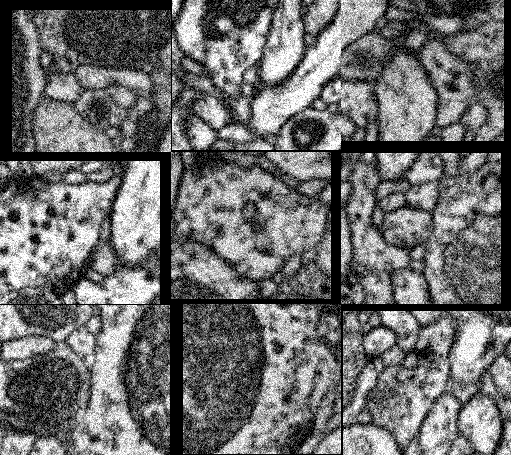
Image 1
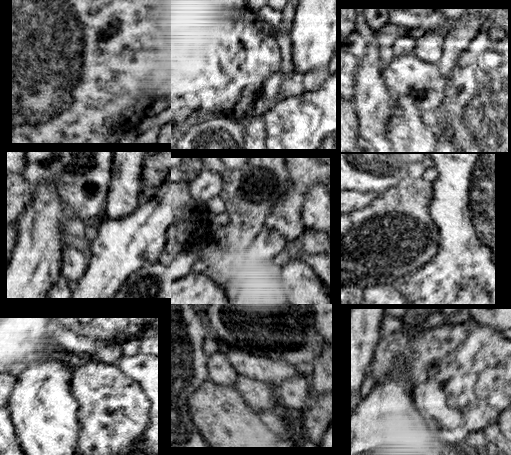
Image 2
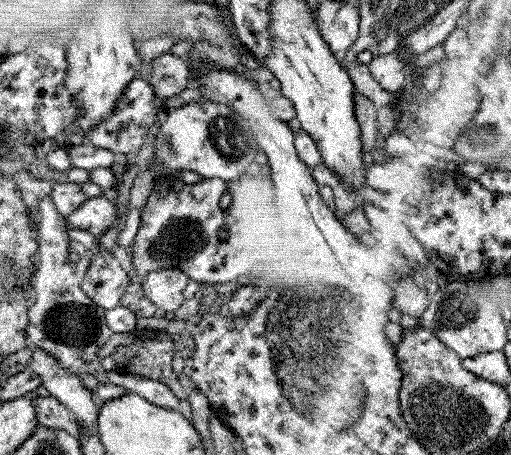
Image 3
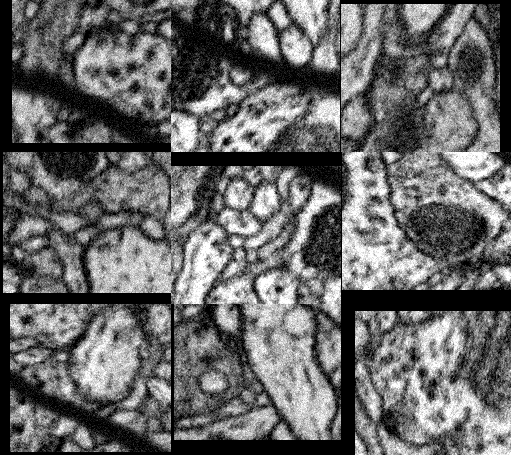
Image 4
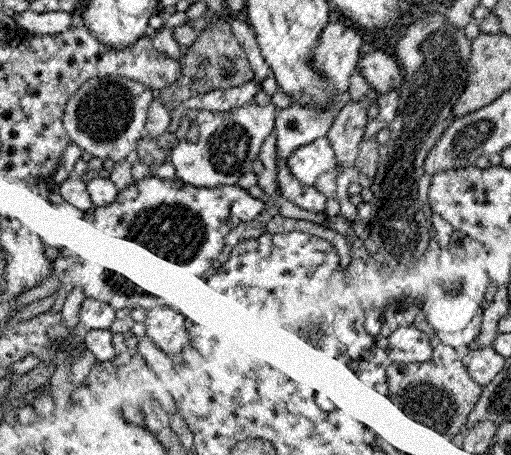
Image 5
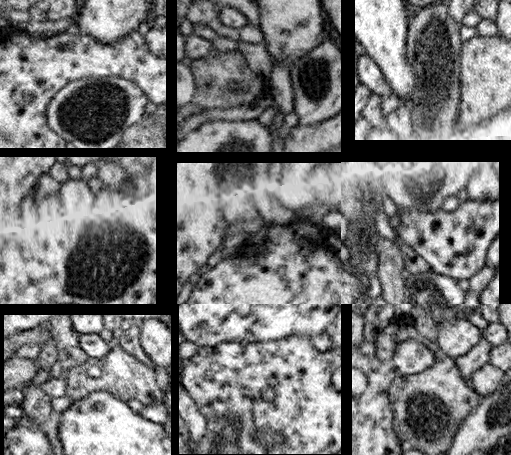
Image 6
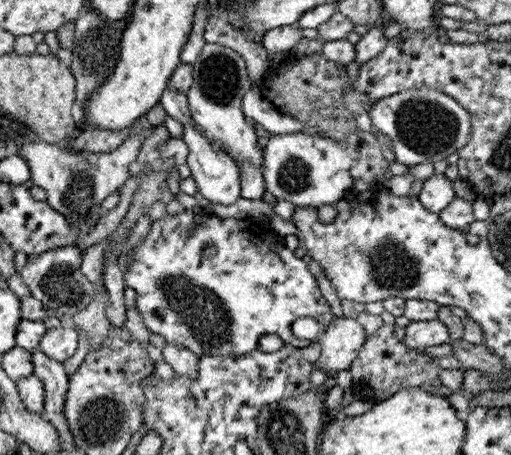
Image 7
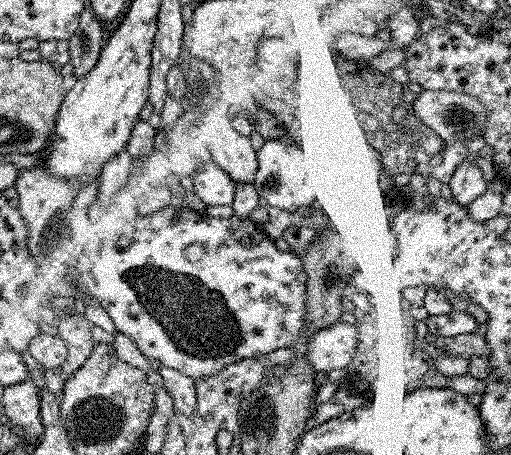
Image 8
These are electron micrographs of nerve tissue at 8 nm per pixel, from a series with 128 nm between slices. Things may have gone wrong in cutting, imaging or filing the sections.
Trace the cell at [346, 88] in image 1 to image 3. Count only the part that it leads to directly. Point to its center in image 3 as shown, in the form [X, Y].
[124, 132]

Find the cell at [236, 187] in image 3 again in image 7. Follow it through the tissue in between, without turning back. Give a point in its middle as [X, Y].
[397, 250]

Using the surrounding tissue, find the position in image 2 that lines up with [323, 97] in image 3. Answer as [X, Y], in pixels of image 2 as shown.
[43, 248]

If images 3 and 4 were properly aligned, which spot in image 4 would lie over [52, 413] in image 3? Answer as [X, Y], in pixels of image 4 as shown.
[49, 270]

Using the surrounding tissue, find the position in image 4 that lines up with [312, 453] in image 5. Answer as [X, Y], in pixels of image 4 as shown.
[510, 438]

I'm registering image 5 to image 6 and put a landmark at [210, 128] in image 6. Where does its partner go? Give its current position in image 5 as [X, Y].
[202, 123]

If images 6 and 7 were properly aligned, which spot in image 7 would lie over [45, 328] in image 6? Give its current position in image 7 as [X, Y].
[461, 315]

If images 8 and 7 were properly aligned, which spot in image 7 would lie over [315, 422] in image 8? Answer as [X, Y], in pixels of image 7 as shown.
[336, 423]

